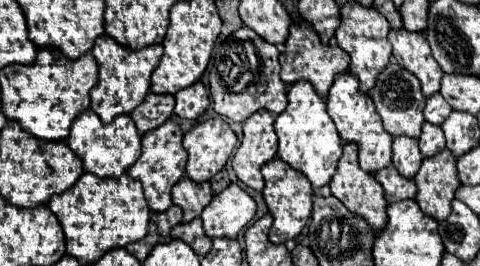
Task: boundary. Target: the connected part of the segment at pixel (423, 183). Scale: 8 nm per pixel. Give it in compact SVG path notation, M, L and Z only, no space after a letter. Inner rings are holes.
M445 149L435 157L423 159L423 165L413 181L417 185L415 201L423 213L431 215L435 221L445 221L451 215L451 201L461 185L453 153Z

